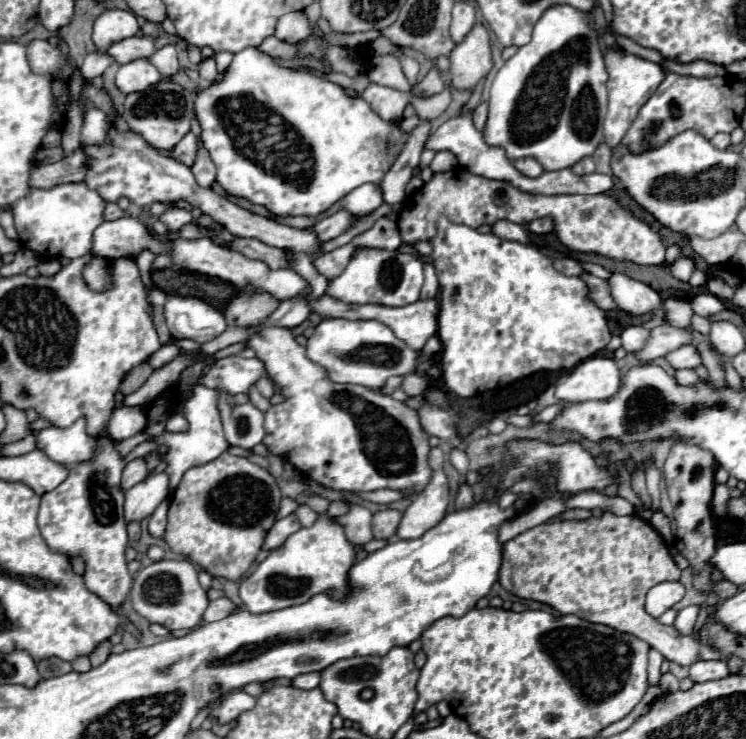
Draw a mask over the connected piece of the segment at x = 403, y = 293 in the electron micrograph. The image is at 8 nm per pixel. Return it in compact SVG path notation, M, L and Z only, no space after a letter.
M362 248L346 266L346 270L328 284L326 294L346 304L384 304L384 306L406 306L418 300L424 282L422 262L410 254L398 250L376 250Z

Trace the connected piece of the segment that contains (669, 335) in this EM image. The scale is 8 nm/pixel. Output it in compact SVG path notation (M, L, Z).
M662 324L662 326L652 330L652 336L650 336L648 344L636 354L642 362L652 362L654 358L666 356L680 346L692 344L692 338L694 338L692 328L674 328L674 326Z

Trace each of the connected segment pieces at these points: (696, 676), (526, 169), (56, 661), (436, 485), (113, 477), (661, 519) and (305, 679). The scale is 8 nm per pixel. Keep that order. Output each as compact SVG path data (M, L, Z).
M700 660L690 666L690 678L694 682L720 680L720 678L726 678L728 674L730 672L728 672L726 662L718 662L718 660Z
M522 158L522 160L514 160L514 166L516 166L516 170L520 170L524 176L528 176L528 178L538 178L542 172L544 172L544 168L534 160L534 158Z
M56 656L46 658L46 660L40 660L36 666L38 666L38 672L40 672L40 676L42 676L42 678L62 676L62 674L66 674L66 672L70 672L70 670L72 670L70 662L60 660L60 658L56 658Z
M432 448L428 454L428 462L434 470L432 482L412 500L408 510L402 516L396 536L398 538L418 538L426 530L434 528L444 516L450 502L450 488L448 480L442 472L444 452L440 448Z
M102 436L96 442L94 456L90 460L84 460L80 464L70 466L68 478L54 490L46 492L40 502L38 510L38 526L40 534L46 540L48 548L52 552L60 552L66 556L82 556L86 570L84 570L84 584L90 592L94 592L98 598L102 598L114 612L120 612L124 606L124 600L132 586L132 574L128 572L126 562L126 546L128 546L128 534L126 534L126 520L124 520L124 490L120 488L120 476L124 470L124 458L116 450L116 442Z
M654 512L652 514L652 518L650 518L650 524L662 534L662 538L670 544L674 538L672 538L672 530L670 530L670 522L668 522L668 518L662 514L662 512Z
M310 672L310 674L306 674L306 676L296 676L294 680L292 680L292 686L294 688L302 688L302 690L312 690L312 688L316 688L320 684L320 674L318 672Z

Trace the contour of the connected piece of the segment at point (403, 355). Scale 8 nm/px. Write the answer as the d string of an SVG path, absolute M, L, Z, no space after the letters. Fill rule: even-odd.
M322 320L316 328L314 328L314 334L310 338L312 342L306 344L306 354L312 362L324 366L328 370L328 376L330 380L334 382L348 382L348 384L360 384L360 386L366 386L366 388L382 388L386 384L386 380L390 376L400 376L402 378L402 390L408 394L408 396L418 396L426 390L426 380L420 378L416 374L416 360L418 360L418 354L416 350L412 350L404 340L396 338L394 332L378 322L378 320L358 320L358 322L352 322L352 320Z

